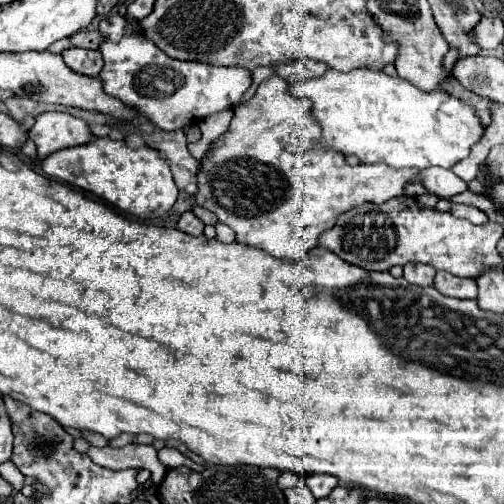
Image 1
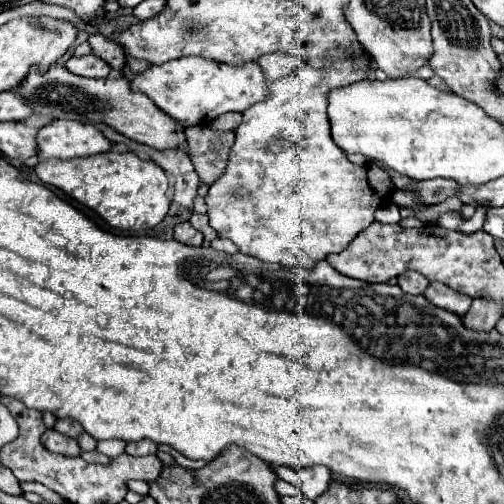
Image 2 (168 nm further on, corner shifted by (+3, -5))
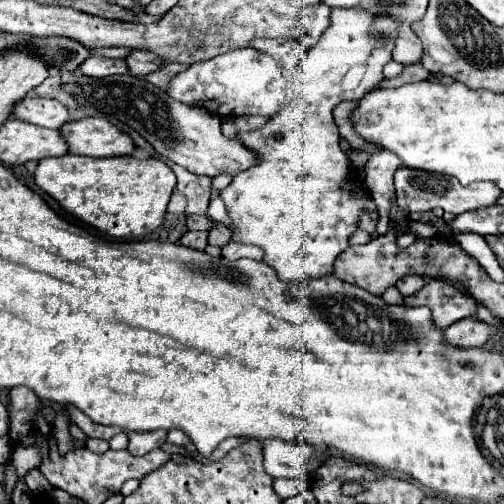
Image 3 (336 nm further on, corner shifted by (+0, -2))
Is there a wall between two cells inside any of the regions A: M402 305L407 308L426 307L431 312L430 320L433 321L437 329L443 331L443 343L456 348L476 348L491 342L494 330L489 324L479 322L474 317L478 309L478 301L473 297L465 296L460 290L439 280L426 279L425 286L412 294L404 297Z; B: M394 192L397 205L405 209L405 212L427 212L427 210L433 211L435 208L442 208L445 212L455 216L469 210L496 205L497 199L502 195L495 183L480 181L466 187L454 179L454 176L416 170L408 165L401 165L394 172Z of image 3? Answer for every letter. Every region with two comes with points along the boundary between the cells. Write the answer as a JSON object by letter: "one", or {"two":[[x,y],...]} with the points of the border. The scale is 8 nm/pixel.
{"A":{"two":[[473,316],[470,315],[467,318],[452,323],[444,331]]},"B":"one"}

